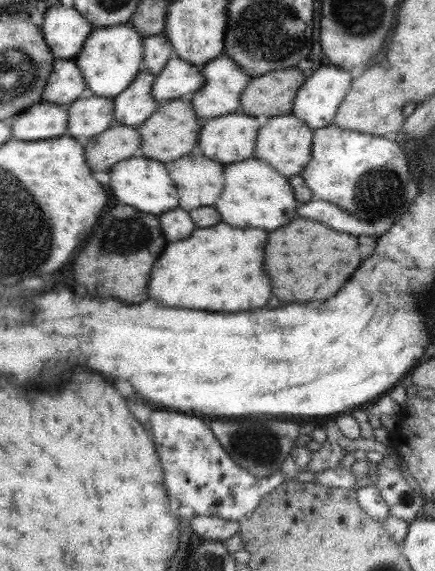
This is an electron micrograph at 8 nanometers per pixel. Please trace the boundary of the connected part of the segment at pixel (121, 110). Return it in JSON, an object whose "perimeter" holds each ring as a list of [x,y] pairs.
{"perimeter":[[[141,70],[120,94],[111,97],[113,111],[112,121],[109,122],[110,127],[122,125],[138,128],[140,123],[158,108],[151,97],[151,84],[154,77]]]}

